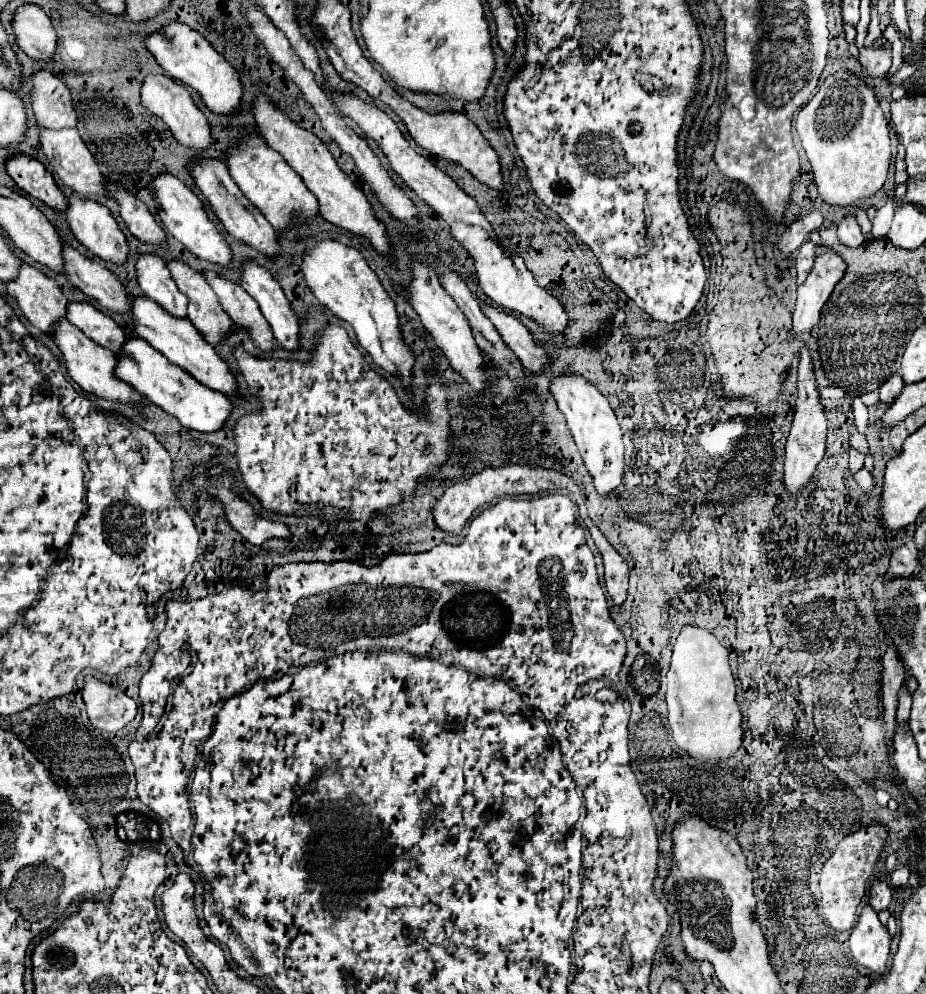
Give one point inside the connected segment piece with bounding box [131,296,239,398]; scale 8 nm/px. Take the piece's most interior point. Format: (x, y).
(179, 340)

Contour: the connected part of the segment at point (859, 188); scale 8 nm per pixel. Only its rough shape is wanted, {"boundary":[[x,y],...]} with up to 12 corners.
{"boundary":[[829,74],[795,122],[821,198],[867,206],[891,132],[873,90]]}

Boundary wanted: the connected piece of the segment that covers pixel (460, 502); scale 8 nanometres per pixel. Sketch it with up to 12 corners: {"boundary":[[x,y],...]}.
{"boundary":[[485,468],[445,490],[437,528],[461,534],[483,504],[521,494],[571,492],[555,470]]}

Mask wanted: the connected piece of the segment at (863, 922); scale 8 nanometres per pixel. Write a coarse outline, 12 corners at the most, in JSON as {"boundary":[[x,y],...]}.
{"boundary":[[867,904],[849,936],[853,958],[887,972],[887,928]]}

